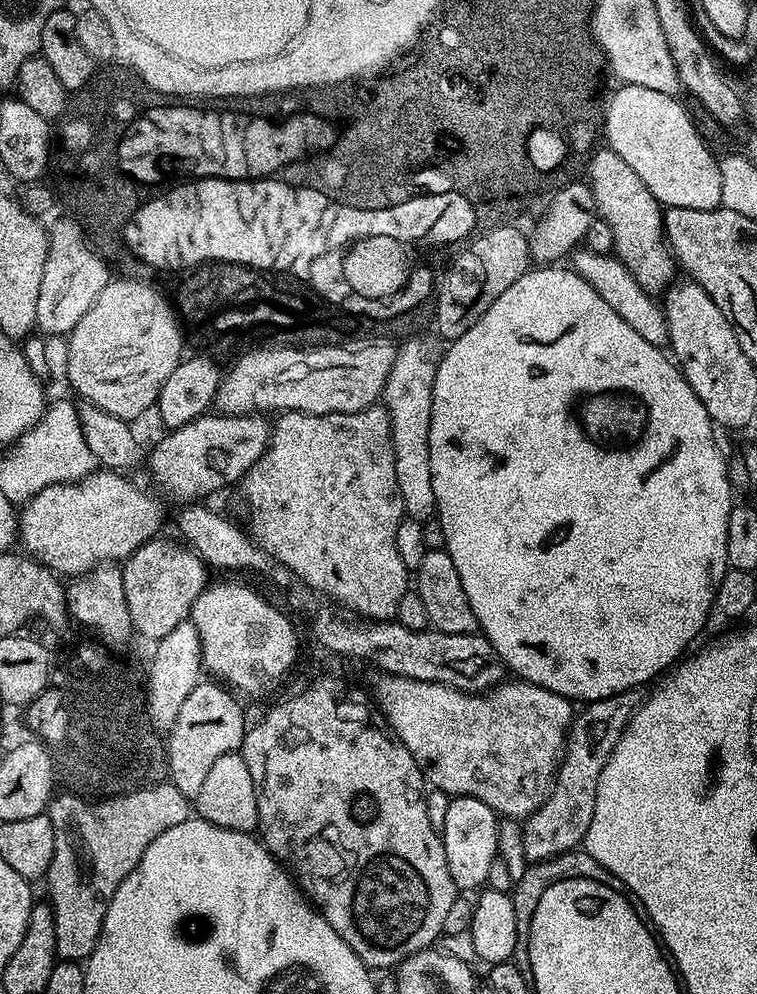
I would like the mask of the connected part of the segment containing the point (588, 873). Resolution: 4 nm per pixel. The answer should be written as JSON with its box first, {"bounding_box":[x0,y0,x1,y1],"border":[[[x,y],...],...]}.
{"bounding_box":[510,850,629,977],"border":[[[573,850],[563,852],[549,860],[538,860],[529,863],[528,869],[522,874],[522,878],[515,881],[514,887],[510,893],[514,902],[514,922],[516,923],[516,941],[514,942],[514,954],[511,963],[516,965],[518,970],[522,970],[522,974],[531,977],[530,970],[530,934],[528,927],[532,921],[534,910],[538,907],[538,898],[542,898],[542,894],[546,894],[546,890],[554,882],[562,882],[563,880],[593,880],[602,886],[614,890],[614,894],[629,895],[629,890],[620,879],[614,874],[610,874],[610,870],[606,870],[598,862],[594,862],[594,858],[590,858],[590,854],[583,850]]]}

